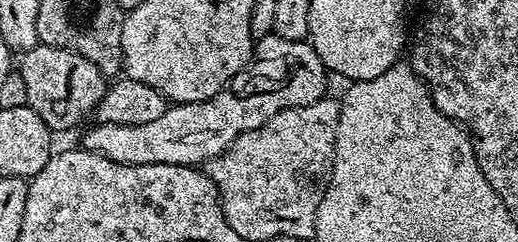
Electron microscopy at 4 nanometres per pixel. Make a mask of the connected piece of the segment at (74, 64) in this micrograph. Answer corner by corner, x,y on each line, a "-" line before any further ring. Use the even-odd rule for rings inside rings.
39,43
32,50
21,53
20,60
24,86
28,90
28,106
36,110
36,114
40,114
43,122
55,133
76,127
89,112
91,115
97,109
106,93
107,77
92,66
88,58
80,58
80,54
75,52

